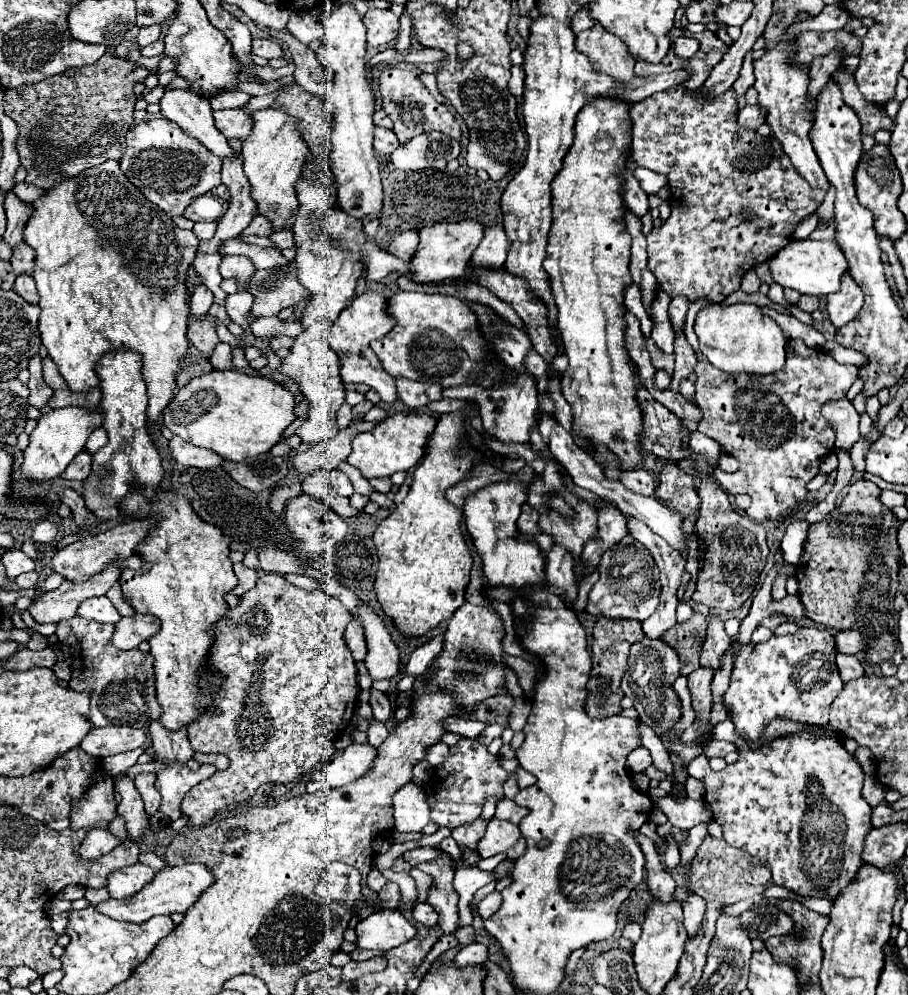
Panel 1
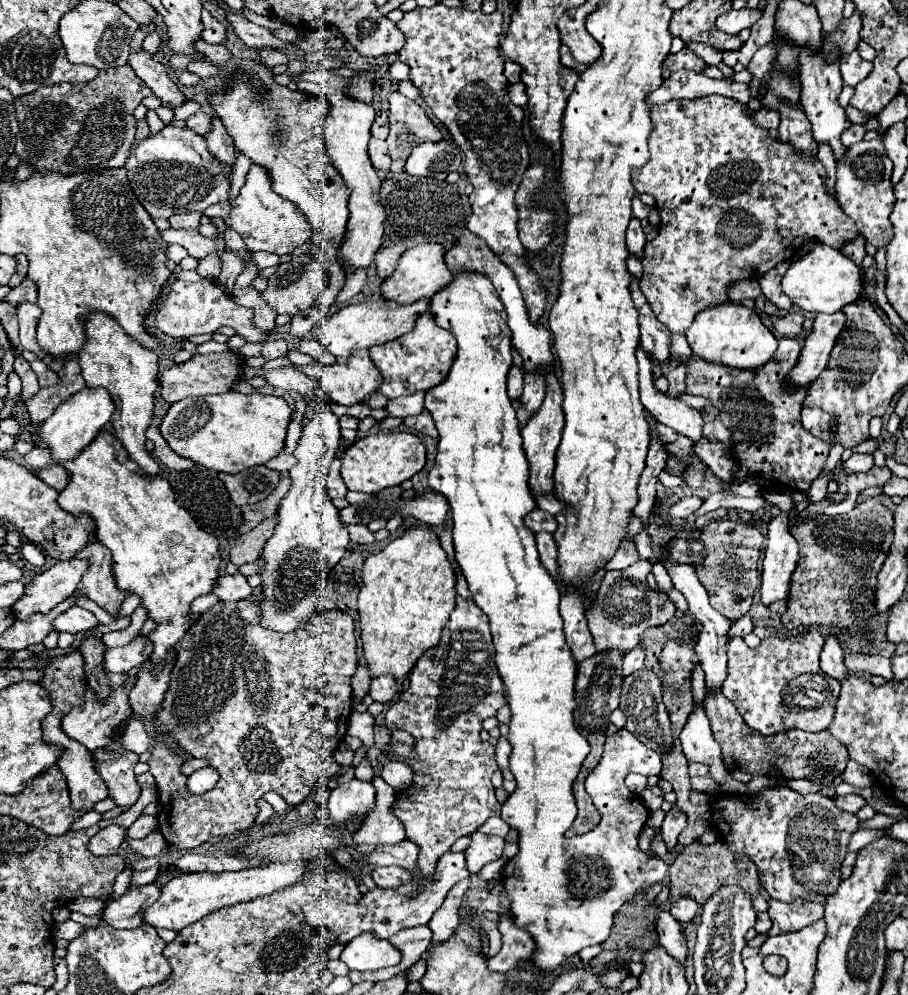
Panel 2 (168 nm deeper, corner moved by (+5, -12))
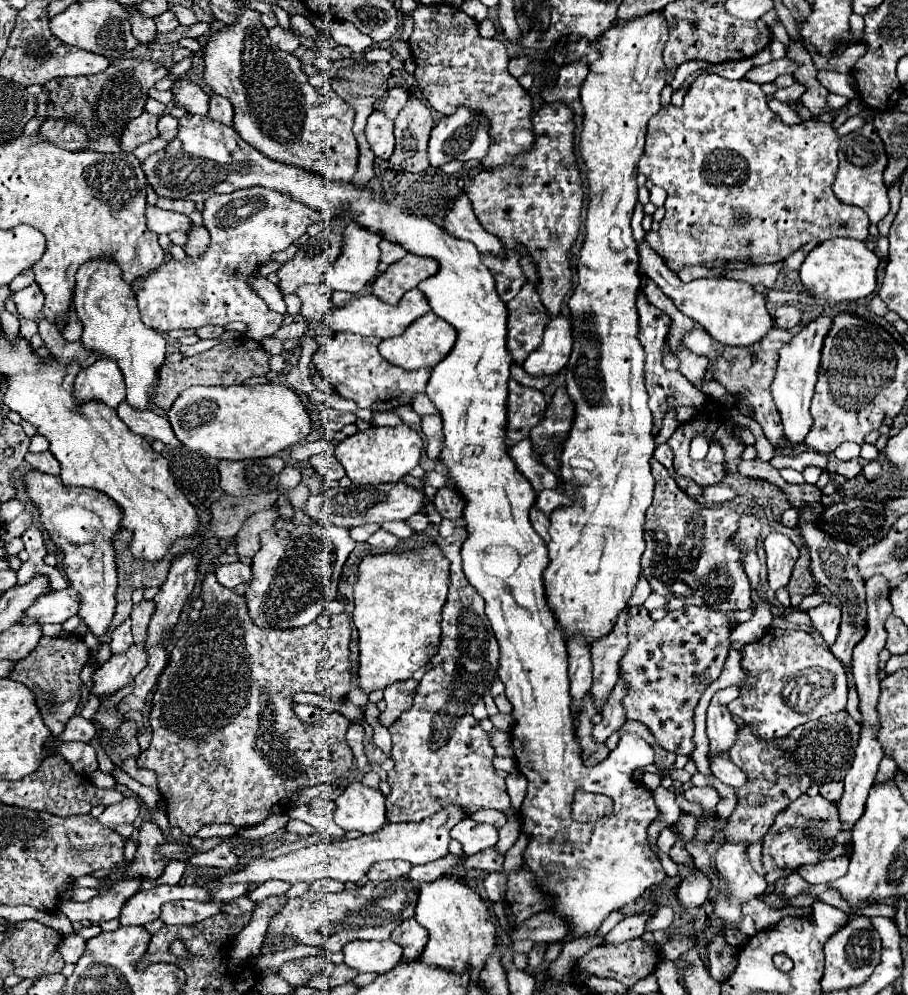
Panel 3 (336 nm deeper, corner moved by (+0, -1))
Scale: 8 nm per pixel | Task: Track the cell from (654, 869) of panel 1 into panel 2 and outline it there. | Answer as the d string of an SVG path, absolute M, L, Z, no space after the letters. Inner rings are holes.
M661 908L657 910L657 934L659 934L659 942L663 944L663 948L683 964L687 956L683 926L669 912Z

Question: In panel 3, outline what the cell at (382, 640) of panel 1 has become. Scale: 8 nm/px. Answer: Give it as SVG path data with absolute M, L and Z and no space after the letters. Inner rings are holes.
M408 679L408 681L398 681L394 685L388 685L384 691L384 701L388 703L386 711L380 713L378 723L386 729L390 729L390 725L394 725L394 721L398 721L398 717L410 709L410 705L414 703L414 693L416 693L418 681Z

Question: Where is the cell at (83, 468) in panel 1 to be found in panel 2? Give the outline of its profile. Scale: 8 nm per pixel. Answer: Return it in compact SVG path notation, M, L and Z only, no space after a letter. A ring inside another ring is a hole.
M53 466L47 470L39 470L37 474L45 484L53 486L57 492L61 492L69 484L69 472L63 466Z

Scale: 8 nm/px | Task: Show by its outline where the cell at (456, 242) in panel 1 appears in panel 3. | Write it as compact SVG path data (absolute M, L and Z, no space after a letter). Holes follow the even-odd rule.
M406 255L398 263L390 265L376 281L372 283L372 293L388 305L396 305L402 295L414 289L420 281L432 277L438 271L438 265L430 257Z

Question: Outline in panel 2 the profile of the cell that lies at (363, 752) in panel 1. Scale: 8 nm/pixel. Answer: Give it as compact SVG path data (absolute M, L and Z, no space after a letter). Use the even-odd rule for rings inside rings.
M353 778L331 790L329 814L335 824L349 820L351 816L363 816L375 806L375 788L371 782Z

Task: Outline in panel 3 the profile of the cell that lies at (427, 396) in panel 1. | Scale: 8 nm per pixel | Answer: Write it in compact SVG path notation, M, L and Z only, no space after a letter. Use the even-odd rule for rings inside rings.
M434 415L422 417L422 431L426 435L426 455L436 461L438 453L442 451L442 419Z

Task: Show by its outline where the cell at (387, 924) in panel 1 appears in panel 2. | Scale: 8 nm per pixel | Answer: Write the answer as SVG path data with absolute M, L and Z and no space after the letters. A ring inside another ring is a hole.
M365 932L345 946L341 960L349 970L379 970L385 966L397 966L401 962L401 952L397 952L389 940L377 940L377 936Z

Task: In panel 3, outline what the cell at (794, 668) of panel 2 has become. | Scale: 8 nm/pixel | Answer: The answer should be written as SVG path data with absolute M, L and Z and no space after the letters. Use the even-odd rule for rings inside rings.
M772 627L762 639L744 645L742 669L756 673L756 687L742 685L742 695L730 703L730 713L742 717L750 731L768 741L786 737L794 727L846 709L848 681L830 649L804 631Z

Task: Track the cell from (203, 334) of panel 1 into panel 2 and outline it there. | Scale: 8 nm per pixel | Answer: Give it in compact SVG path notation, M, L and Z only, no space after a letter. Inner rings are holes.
M233 352L221 354L195 354L191 360L162 372L160 376L161 396L167 402L179 402L187 396L207 396L207 394L221 394L233 388L233 382L239 380L241 374L241 358Z

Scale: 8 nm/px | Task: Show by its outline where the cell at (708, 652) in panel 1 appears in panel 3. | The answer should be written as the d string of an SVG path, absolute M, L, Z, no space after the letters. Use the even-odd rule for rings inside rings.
M848 711L826 715L818 721L808 721L806 725L796 727L788 737L774 741L762 741L754 737L748 727L738 731L738 743L730 749L730 759L748 775L748 781L738 789L740 801L726 821L722 837L726 841L762 841L774 823L776 813L786 809L786 805L806 793L812 785L842 781L842 777L846 777L854 761L858 737L860 723L852 719Z

